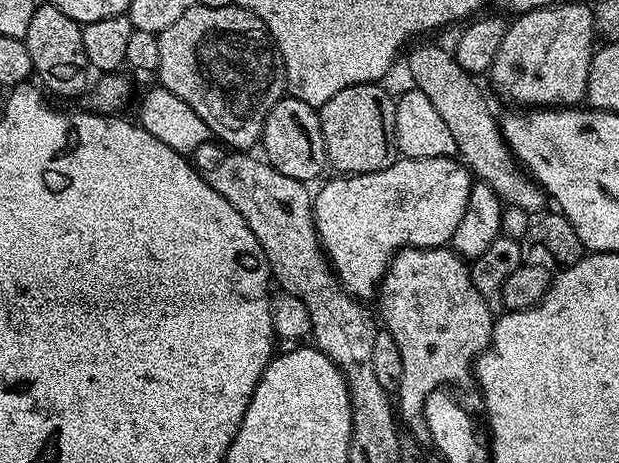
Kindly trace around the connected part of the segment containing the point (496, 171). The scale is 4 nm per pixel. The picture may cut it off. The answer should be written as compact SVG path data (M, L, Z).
M416 46L408 54L408 70L412 73L411 85L426 94L427 99L434 104L435 111L442 116L443 123L450 128L459 161L463 162L479 181L494 188L496 195L507 205L519 207L529 214L539 213L545 207L543 206L544 202L546 203L544 191L522 169L516 155L509 148L508 141L504 138L501 123L492 115L492 110L488 107L487 96L480 91L480 86L476 83L479 81L458 65L453 51L451 49L443 50L440 46Z

